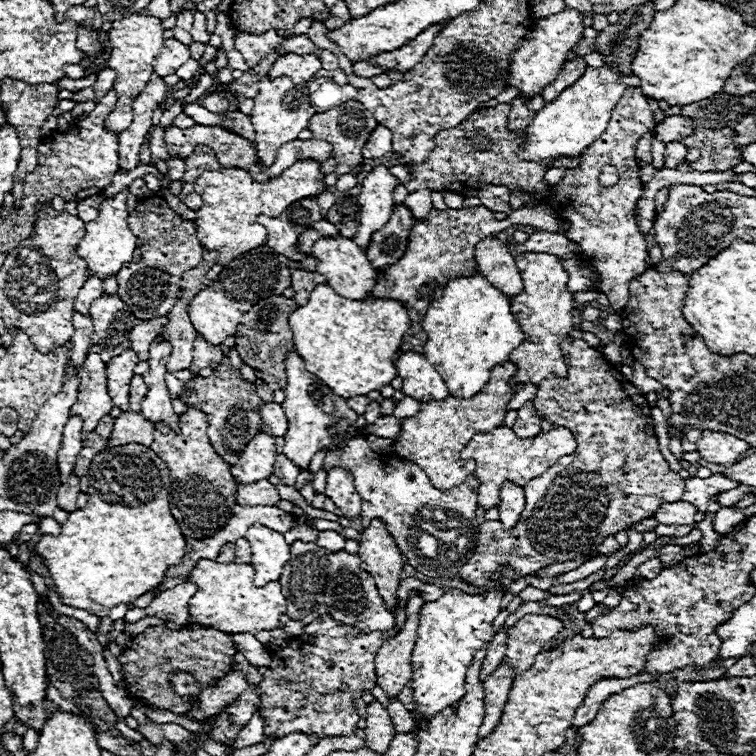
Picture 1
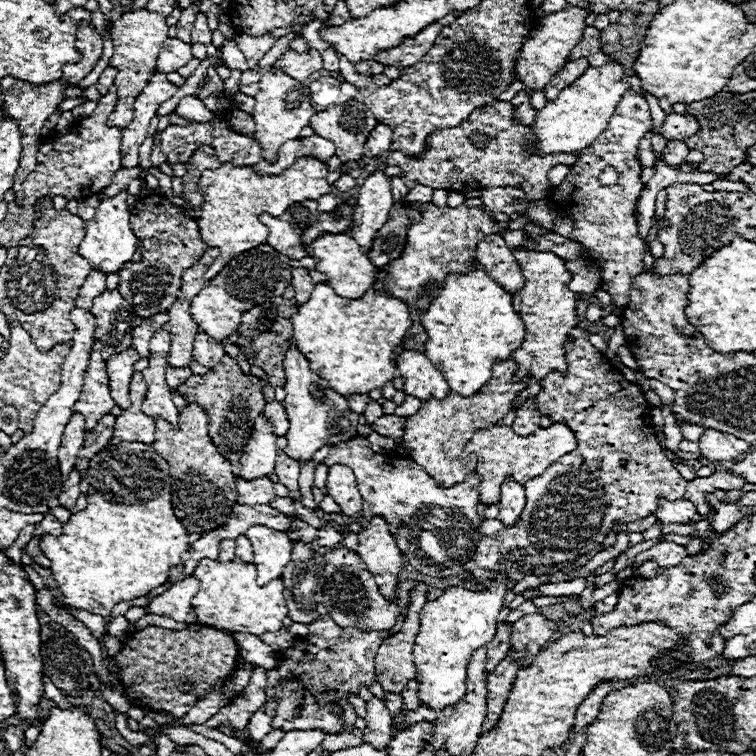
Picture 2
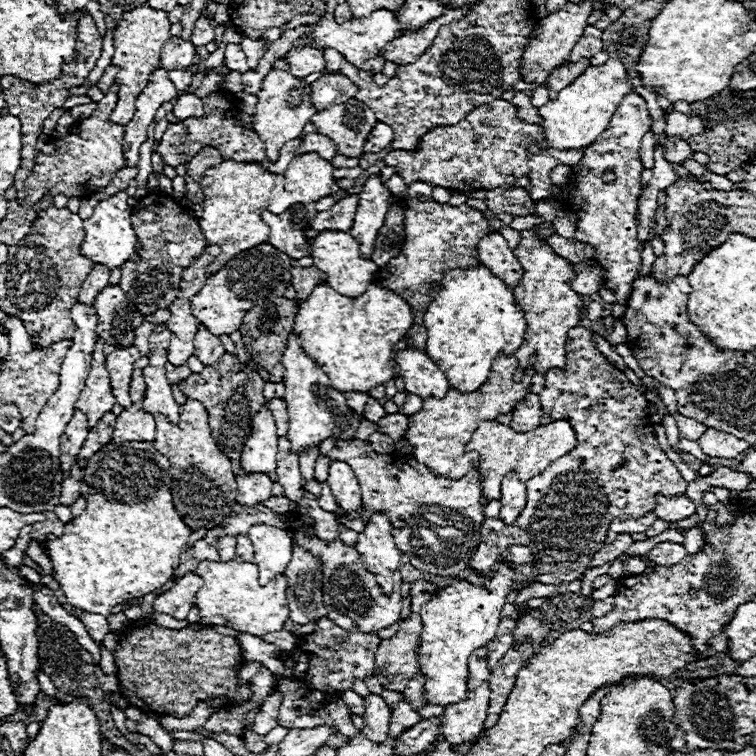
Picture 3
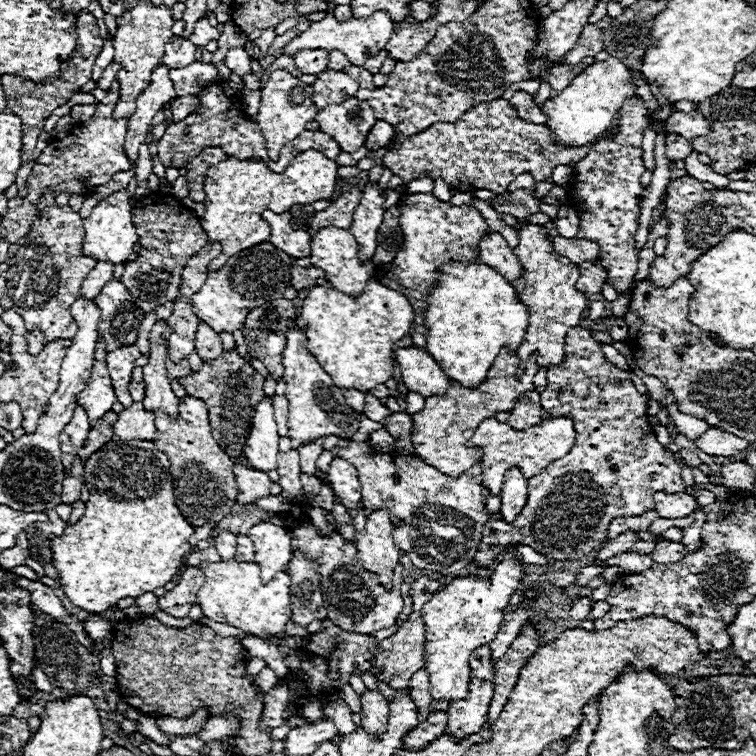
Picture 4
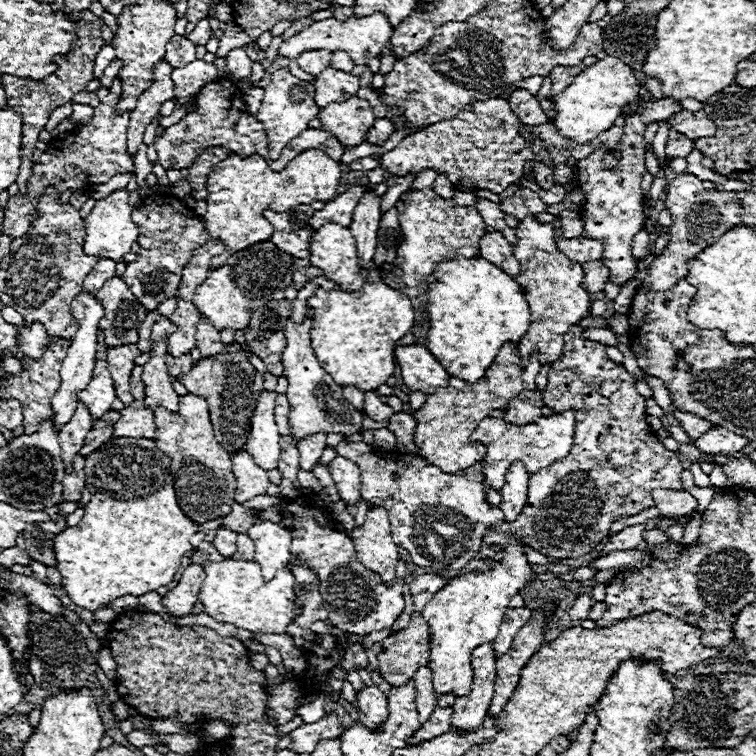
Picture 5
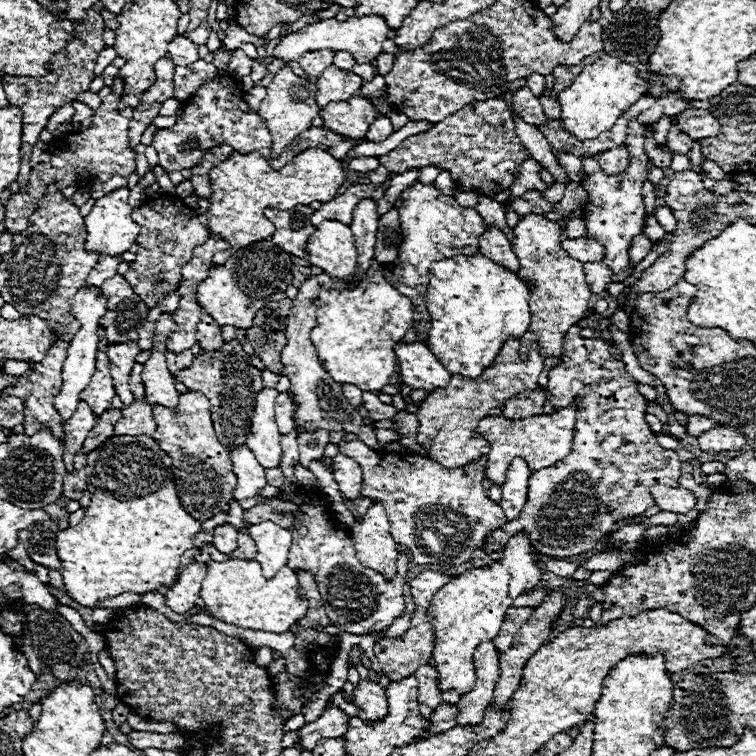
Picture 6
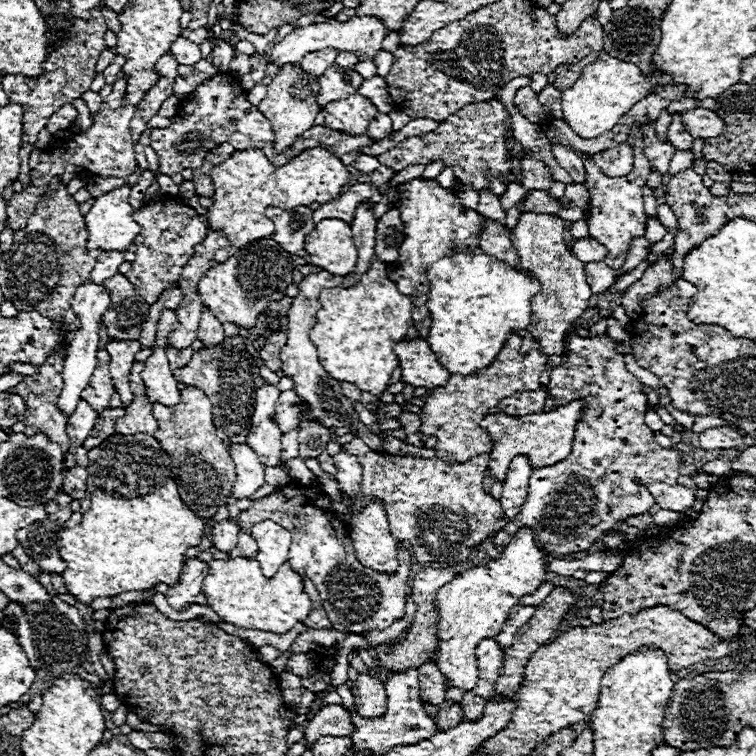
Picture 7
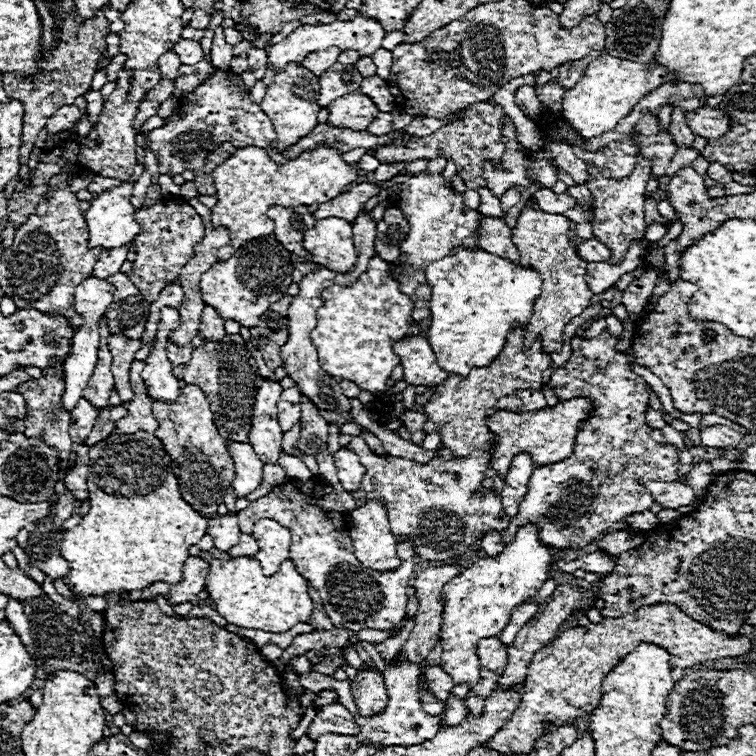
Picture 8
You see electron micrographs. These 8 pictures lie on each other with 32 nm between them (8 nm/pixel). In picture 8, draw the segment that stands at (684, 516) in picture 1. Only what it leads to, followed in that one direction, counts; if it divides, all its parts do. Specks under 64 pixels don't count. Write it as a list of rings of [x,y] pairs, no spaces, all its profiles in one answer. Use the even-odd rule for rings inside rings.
[[[650,482],[646,484],[646,488],[662,508],[670,508],[670,510],[678,510],[680,506],[692,506],[696,500],[694,490],[680,482],[674,482],[674,484]]]

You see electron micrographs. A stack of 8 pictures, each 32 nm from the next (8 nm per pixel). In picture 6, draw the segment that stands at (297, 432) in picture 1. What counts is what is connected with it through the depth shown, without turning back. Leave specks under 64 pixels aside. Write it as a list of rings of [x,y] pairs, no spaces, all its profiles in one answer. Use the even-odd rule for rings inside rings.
[[[326,272],[318,274],[318,276],[310,276],[298,290],[298,296],[294,298],[292,304],[292,312],[288,316],[288,324],[286,324],[286,338],[288,344],[282,350],[282,366],[284,366],[284,376],[290,380],[290,394],[294,398],[296,404],[296,412],[294,412],[294,422],[296,422],[296,432],[314,432],[314,430],[328,430],[328,432],[346,432],[346,434],[358,434],[368,446],[380,450],[378,440],[374,436],[374,430],[364,426],[362,416],[358,414],[358,410],[344,398],[342,394],[342,386],[338,382],[334,382],[330,378],[330,374],[326,374],[326,370],[322,368],[322,364],[318,362],[316,350],[310,342],[310,330],[316,324],[316,306],[308,300],[316,298],[318,292],[322,288],[330,290],[334,288],[334,284],[340,284],[340,280],[330,278]]]

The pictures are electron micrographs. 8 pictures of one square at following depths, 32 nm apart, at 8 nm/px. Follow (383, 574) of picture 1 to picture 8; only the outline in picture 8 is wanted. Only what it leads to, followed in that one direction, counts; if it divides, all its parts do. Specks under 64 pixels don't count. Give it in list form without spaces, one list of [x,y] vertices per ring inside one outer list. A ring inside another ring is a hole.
[[[370,500],[350,514],[350,538],[356,558],[378,572],[392,572],[400,560],[396,556],[396,538],[390,532],[386,508]]]

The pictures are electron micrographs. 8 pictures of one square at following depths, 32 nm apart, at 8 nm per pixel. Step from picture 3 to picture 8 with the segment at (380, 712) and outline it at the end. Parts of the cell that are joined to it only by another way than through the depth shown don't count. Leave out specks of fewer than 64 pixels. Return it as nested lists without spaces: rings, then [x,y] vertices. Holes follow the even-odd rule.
[[[366,668],[364,672],[358,672],[358,676],[352,680],[352,694],[356,708],[360,716],[376,716],[384,712],[388,694],[386,694],[386,684],[380,672]]]

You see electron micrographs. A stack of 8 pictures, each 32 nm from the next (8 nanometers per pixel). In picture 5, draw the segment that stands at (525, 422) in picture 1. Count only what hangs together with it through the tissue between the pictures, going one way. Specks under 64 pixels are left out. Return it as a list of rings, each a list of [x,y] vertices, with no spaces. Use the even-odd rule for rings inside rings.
[[[538,390],[522,392],[522,396],[518,396],[518,400],[510,402],[510,408],[506,410],[506,420],[516,426],[530,424],[542,416],[542,408],[544,408],[542,392],[538,392]]]

